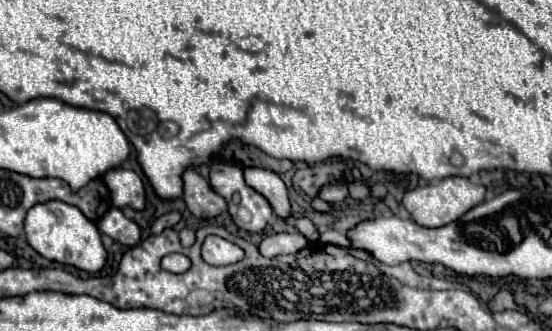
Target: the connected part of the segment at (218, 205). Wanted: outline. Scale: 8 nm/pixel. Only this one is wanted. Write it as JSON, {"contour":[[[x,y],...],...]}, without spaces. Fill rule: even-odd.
{"contour":[[[187,169],[183,173],[183,183],[185,205],[197,219],[213,219],[227,211],[227,201],[217,195],[195,169]]]}

